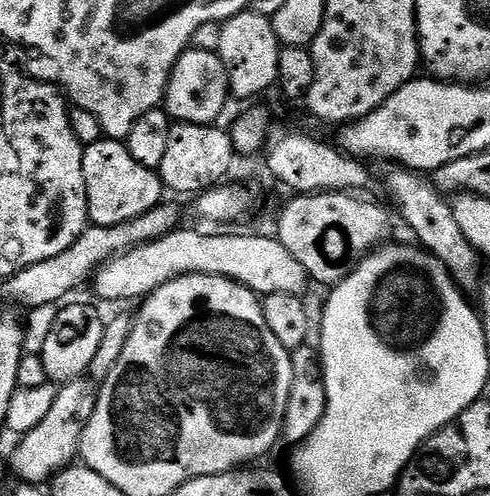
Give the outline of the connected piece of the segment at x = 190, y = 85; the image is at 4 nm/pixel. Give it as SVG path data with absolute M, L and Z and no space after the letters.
M191 46L179 55L179 61L171 72L165 111L172 121L180 124L215 124L218 116L226 110L230 96L229 74L218 52L206 52Z

